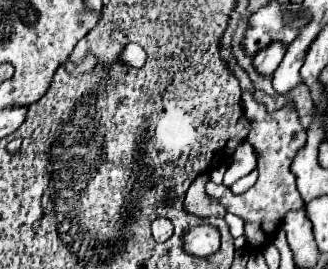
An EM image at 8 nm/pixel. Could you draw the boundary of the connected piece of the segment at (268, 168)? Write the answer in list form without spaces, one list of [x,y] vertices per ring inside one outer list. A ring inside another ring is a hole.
[[[243,91],[243,105],[249,119],[253,119],[255,127],[247,135],[247,141],[259,151],[259,179],[257,183],[245,191],[243,195],[233,195],[229,187],[215,185],[211,180],[207,182],[205,191],[209,197],[219,201],[229,213],[235,213],[245,219],[245,235],[247,235],[247,249],[263,249],[273,241],[273,233],[283,221],[283,215],[293,209],[301,209],[303,201],[295,187],[295,177],[291,173],[291,161],[299,147],[305,143],[305,129],[299,121],[299,113],[293,103],[287,103],[283,109],[269,113],[263,103],[257,103],[253,91]]]

